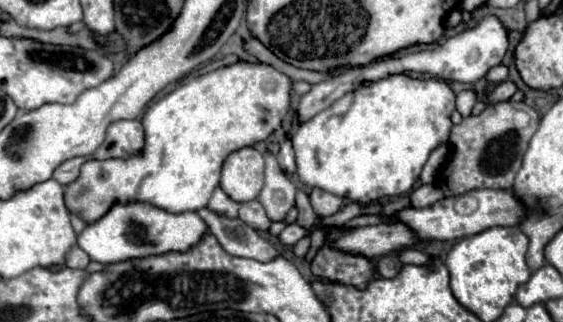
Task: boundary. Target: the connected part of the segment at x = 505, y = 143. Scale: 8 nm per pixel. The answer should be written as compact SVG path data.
M503 101L487 105L481 115L467 117L461 125L451 129L451 157L441 169L437 185L445 195L461 195L473 189L511 189L537 127L539 115L527 103Z

